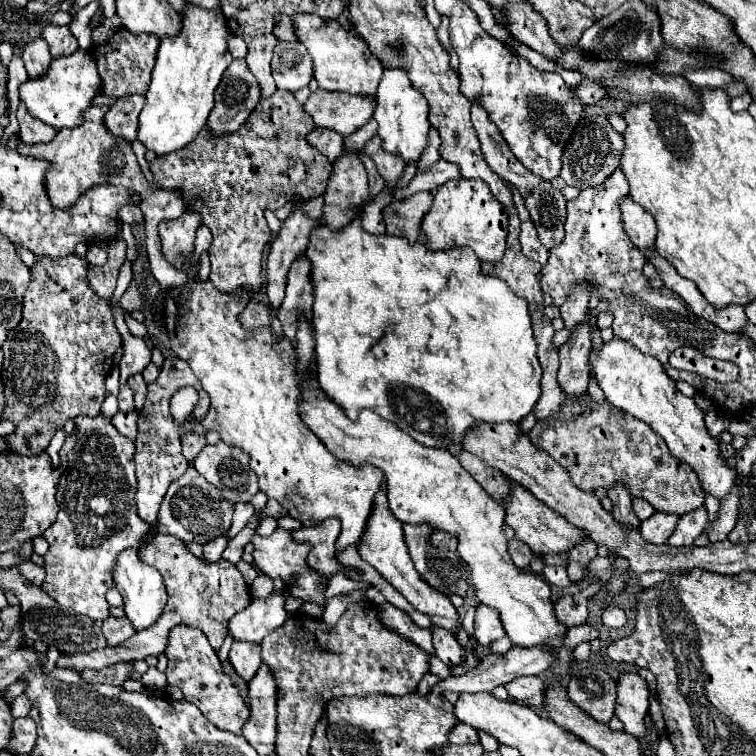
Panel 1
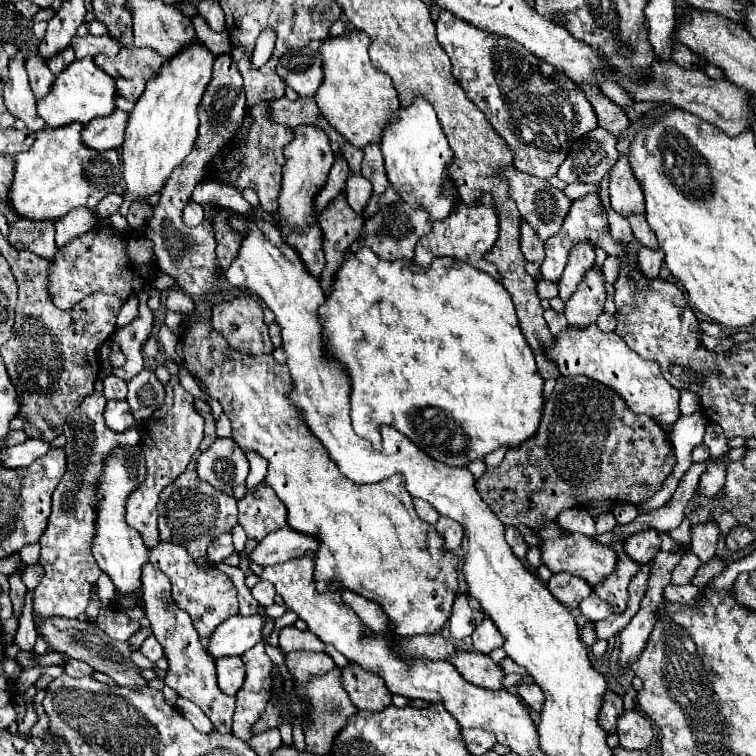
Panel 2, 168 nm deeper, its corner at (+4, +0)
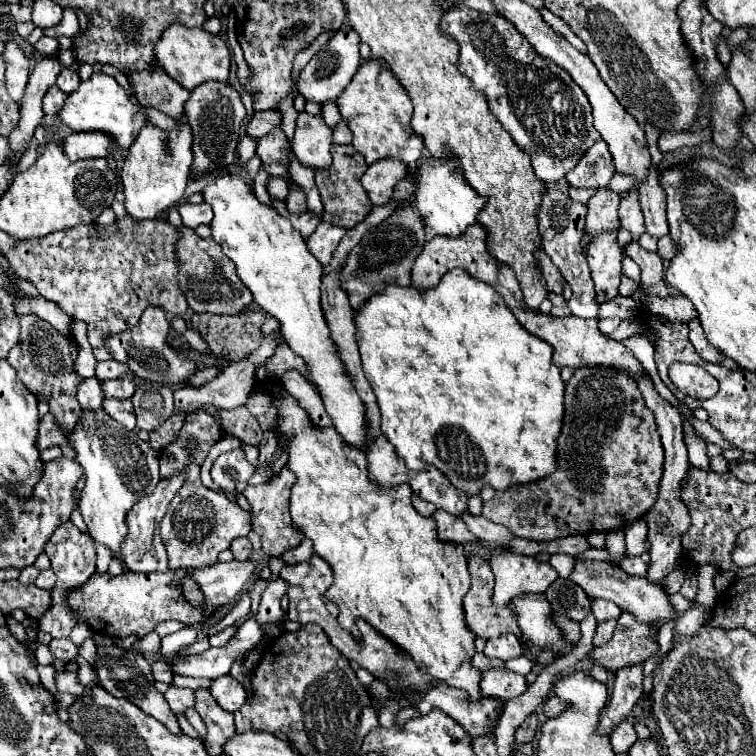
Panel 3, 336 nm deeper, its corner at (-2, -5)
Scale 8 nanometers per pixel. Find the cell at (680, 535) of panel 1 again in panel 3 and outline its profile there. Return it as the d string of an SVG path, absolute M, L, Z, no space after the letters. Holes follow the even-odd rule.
M642 666L640 668L624 668L616 674L614 692L608 706L600 712L598 732L610 736L610 732L628 718L636 700L644 694L642 688Z

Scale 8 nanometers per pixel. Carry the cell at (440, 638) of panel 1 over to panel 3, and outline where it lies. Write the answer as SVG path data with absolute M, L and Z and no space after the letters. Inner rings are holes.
M488 670L488 672L484 672L482 692L486 696L500 698L506 702L510 698L524 694L526 688L528 688L526 678L520 674L514 674L510 670Z

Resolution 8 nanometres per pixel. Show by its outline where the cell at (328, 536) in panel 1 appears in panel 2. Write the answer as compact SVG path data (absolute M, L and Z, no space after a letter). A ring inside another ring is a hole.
M282 527L266 535L266 539L262 539L258 547L250 553L250 559L256 561L260 567L276 565L304 555L306 551L316 551L318 545L320 541L314 535L302 535L292 527Z

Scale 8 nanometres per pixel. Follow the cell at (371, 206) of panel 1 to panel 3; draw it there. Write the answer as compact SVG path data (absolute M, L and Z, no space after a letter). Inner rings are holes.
M324 102L322 104L322 116L324 116L326 124L334 128L336 126L336 120L340 120L340 112L338 112L336 102Z

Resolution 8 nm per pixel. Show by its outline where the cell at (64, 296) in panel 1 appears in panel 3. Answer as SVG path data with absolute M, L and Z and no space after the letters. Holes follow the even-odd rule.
M22 316L20 340L6 358L28 390L32 390L34 394L40 392L40 400L42 398L50 400L50 410L56 416L62 430L76 424L82 412L80 404L76 404L76 384L80 384L80 376L74 372L70 344L72 338L60 336L60 332L56 332L50 324L44 324L44 320L36 320L36 316Z

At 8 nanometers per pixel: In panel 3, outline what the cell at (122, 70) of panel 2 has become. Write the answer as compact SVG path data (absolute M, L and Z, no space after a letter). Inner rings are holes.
M156 66L156 72L130 76L130 82L136 90L136 98L146 108L156 108L172 120L180 120L180 116L184 116L184 102L190 92L180 88L180 84L176 84L160 66Z

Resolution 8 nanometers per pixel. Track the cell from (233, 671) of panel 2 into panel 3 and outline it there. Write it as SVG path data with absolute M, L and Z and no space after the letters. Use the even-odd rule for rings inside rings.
M230 674L216 678L210 686L210 694L214 696L216 704L226 712L236 712L246 702L244 686Z

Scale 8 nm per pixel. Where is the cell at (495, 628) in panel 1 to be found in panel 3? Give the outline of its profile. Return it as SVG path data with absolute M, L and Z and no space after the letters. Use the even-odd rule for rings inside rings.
M502 634L496 638L488 638L484 654L490 658L500 658L500 660L512 660L522 656L522 644L514 634Z

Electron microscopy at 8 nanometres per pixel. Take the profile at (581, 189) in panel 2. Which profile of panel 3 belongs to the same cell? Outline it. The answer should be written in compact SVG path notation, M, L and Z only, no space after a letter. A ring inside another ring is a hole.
M616 172L614 176L612 176L612 182L610 182L610 188L616 188L618 192L622 192L622 194L626 194L630 188L634 188L636 186L636 176L630 176L630 174L620 174L620 172Z

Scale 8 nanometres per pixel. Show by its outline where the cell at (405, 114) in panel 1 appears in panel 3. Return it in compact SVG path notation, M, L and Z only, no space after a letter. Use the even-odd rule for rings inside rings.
M426 154L422 160L420 176L416 182L416 198L414 198L414 210L424 218L426 226L438 234L438 236L450 236L458 238L466 232L468 226L476 224L478 212L484 208L486 196L480 196L468 188L468 182L460 172L456 172L456 164L444 156L444 160L436 160L434 156Z

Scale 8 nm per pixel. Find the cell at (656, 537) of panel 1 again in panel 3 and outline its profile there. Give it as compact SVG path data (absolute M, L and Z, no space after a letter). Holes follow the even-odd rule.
M642 554L642 556L626 556L620 562L620 568L628 576L646 576L646 572L648 572L648 554Z

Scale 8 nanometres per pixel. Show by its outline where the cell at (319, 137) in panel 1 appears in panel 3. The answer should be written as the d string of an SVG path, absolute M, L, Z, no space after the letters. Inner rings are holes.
M300 112L296 120L296 136L294 136L294 154L304 166L328 168L332 164L332 128L326 126L322 116L312 116L308 112Z

